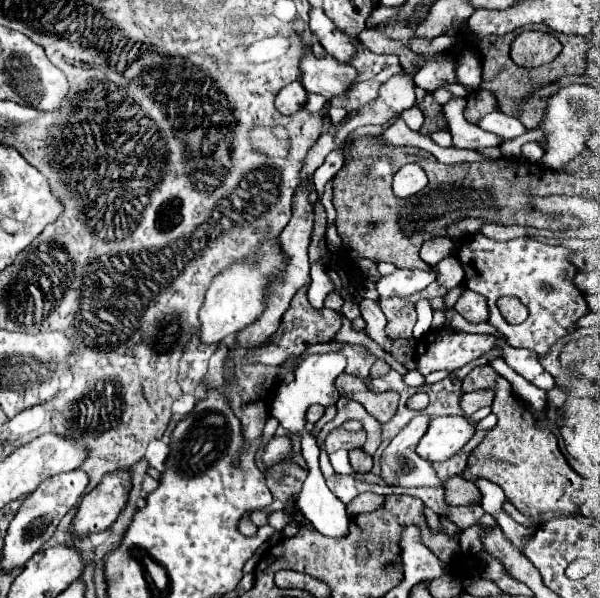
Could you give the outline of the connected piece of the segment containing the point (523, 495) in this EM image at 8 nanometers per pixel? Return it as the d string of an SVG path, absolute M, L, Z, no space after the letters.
M490 365L476 367L466 377L466 391L470 389L494 389L496 397L492 413L498 417L498 425L484 437L480 447L468 458L467 468L461 474L464 479L488 479L500 485L510 503L524 515L536 519L544 511L560 511L560 515L576 515L584 503L584 477L580 477L566 461L558 447L558 439L548 429L538 429L524 401L512 395L510 383L500 377Z

